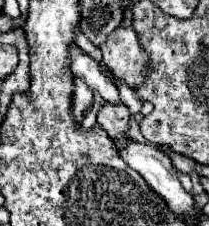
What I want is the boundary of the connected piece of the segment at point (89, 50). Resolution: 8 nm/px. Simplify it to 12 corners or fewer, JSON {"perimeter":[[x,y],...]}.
{"perimeter":[[74,29],[76,44],[97,63],[102,53],[81,31]]}

